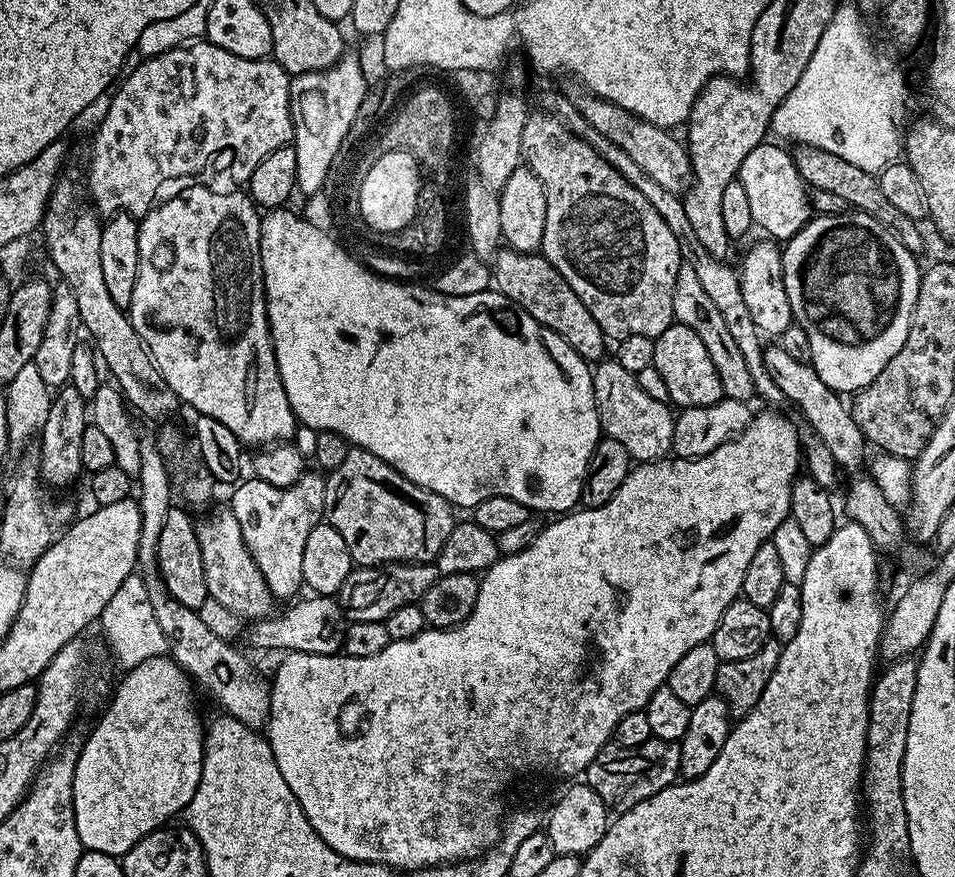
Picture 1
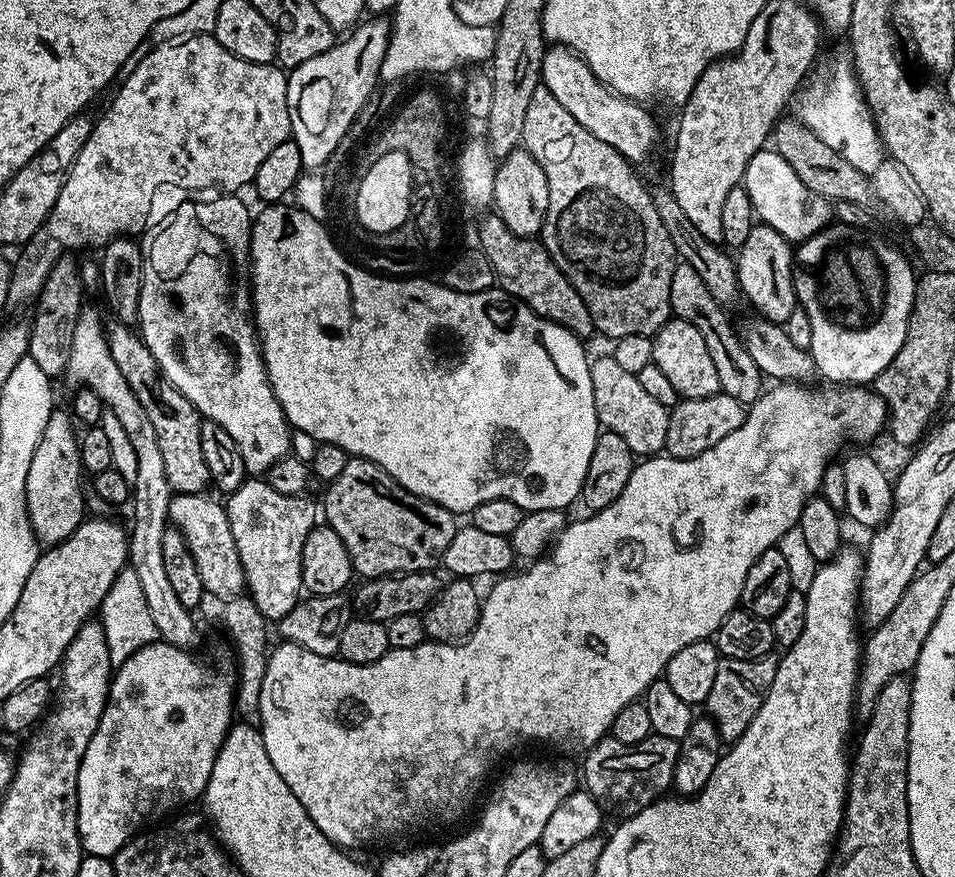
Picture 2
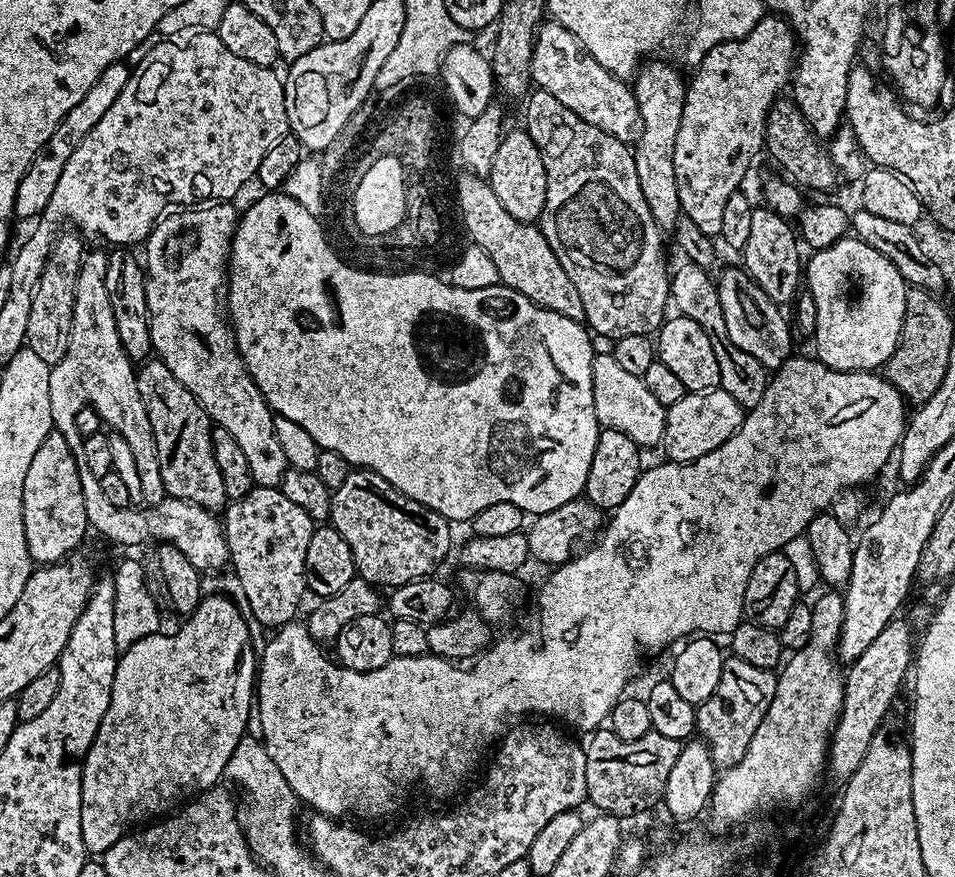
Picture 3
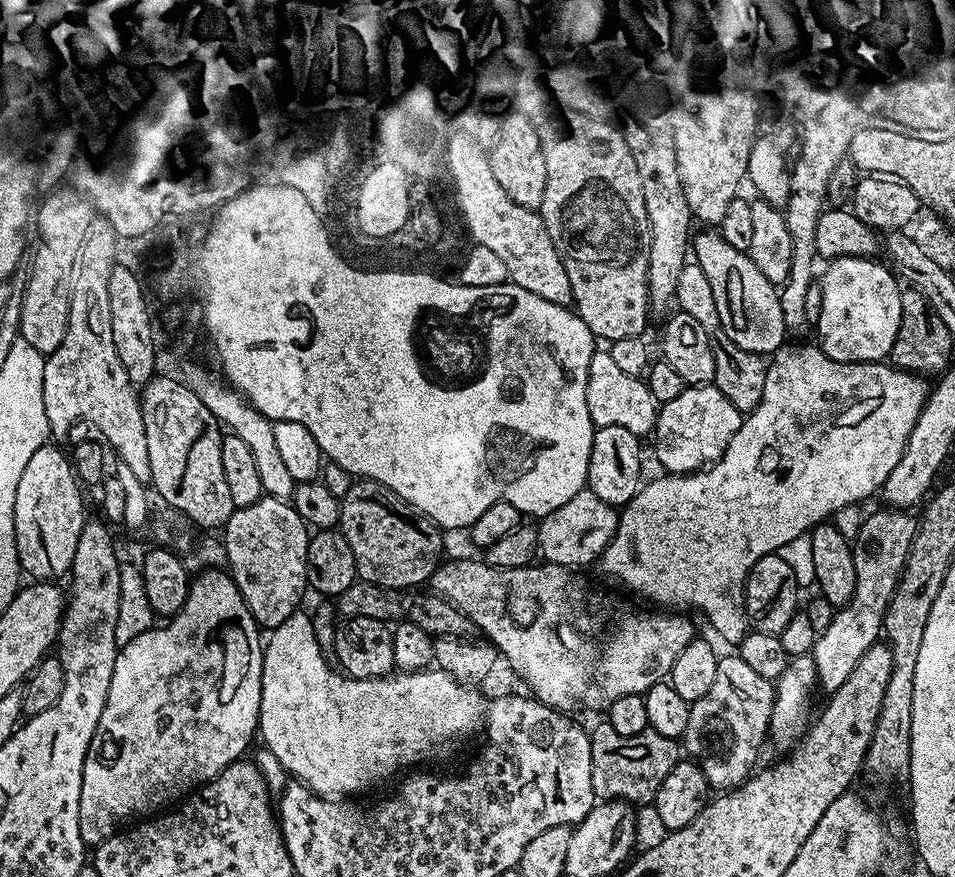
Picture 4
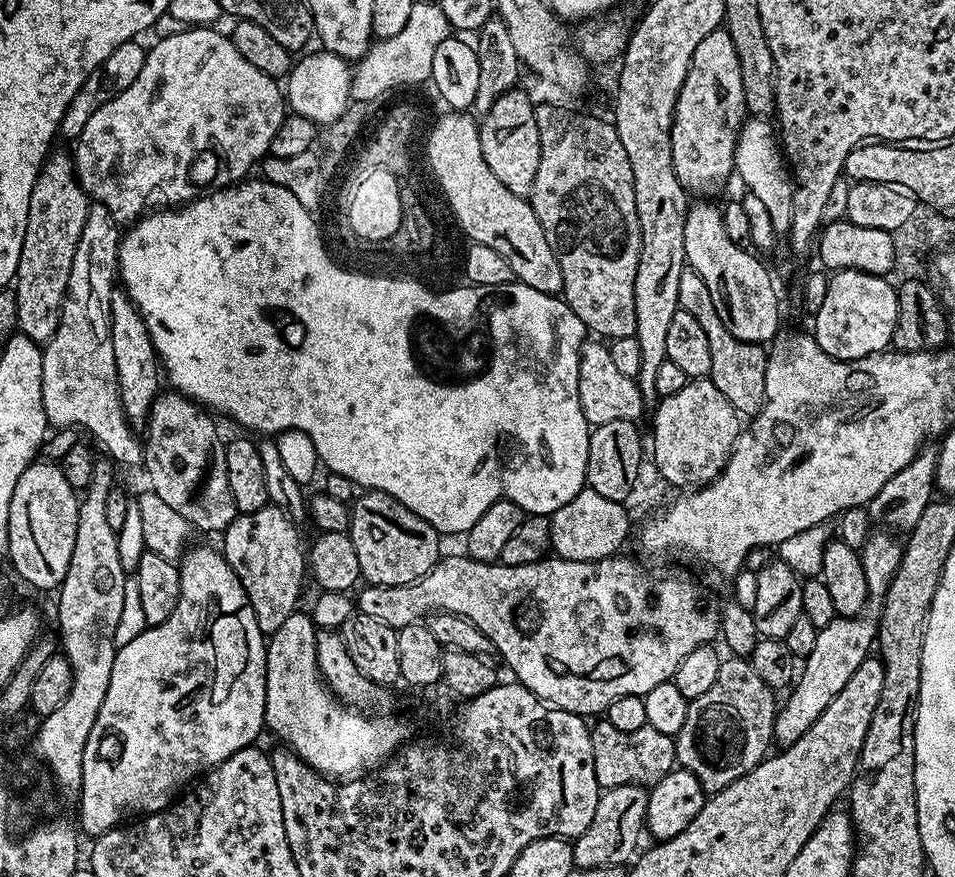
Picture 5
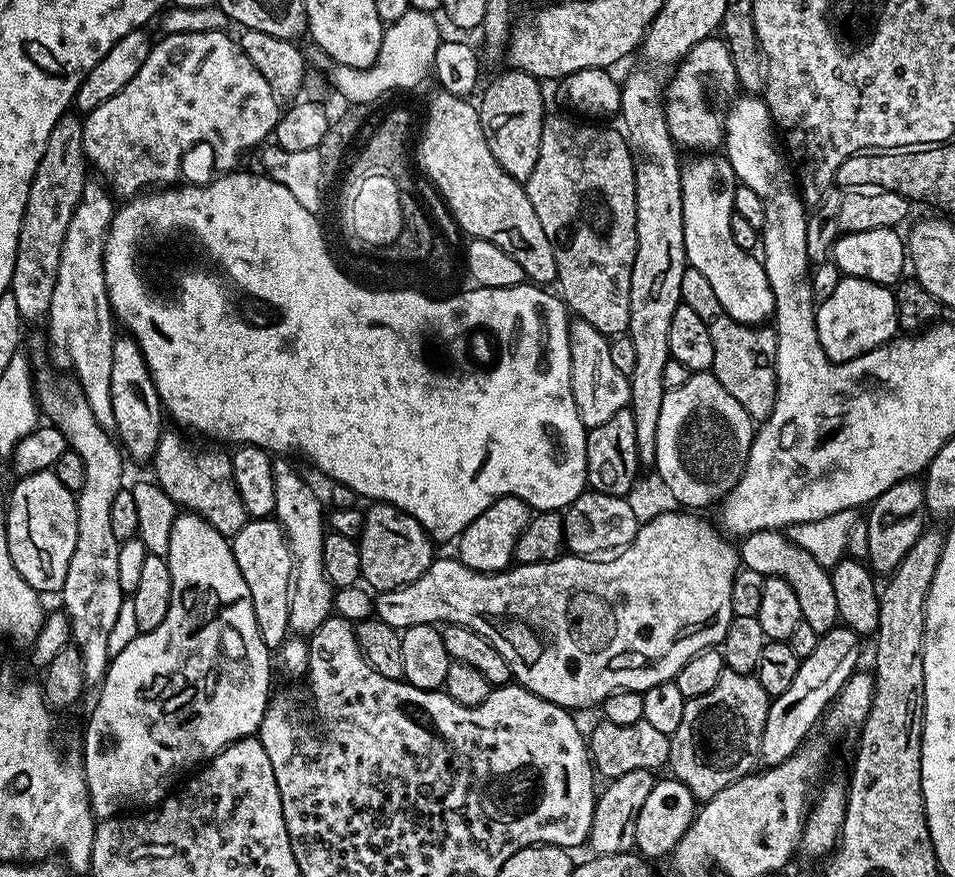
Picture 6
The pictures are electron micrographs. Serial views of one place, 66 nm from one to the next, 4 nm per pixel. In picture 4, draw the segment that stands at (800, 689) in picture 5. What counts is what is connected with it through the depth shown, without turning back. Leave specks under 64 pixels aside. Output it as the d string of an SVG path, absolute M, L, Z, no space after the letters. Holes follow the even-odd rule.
M883 510L884 512L872 512L869 511L867 515L865 515L864 521L862 522L861 530L858 532L858 536L856 537L853 545L852 545L852 553L854 554L854 568L856 573L858 574L858 582L854 586L854 594L850 598L850 602L842 608L837 608L832 613L832 620L828 623L825 628L817 635L816 637L816 645L812 647L812 651L810 653L812 661L814 662L814 666L816 667L816 679L818 681L819 687L821 689L825 688L825 693L833 694L838 690L838 686L842 686L842 682L846 682L847 676L854 671L854 665L862 659L862 654L866 654L866 650L870 650L870 646L874 646L882 636L882 629L884 627L884 615L886 614L886 610L890 606L890 598L896 593L896 587L898 586L898 582L900 581L900 575L902 574L902 570L904 569L904 563L906 562L906 558L910 554L910 546L914 542L914 534L916 533L916 526L918 523L917 517L915 515L909 514L904 510Z

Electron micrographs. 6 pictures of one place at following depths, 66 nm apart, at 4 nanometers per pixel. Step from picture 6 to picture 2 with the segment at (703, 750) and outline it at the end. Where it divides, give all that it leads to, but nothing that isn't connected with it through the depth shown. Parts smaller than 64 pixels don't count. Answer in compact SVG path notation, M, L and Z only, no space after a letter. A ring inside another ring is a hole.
M772 654L757 660L721 659L718 674L714 674L714 686L710 686L706 701L707 715L715 722L721 741L735 742L746 730L746 726L754 722L754 714L758 714L774 682L777 663L777 657Z

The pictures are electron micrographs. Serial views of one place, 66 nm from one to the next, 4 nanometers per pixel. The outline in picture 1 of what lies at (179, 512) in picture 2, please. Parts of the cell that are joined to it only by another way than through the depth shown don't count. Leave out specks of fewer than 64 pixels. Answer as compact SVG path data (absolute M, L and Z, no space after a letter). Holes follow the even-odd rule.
M224 506L220 514L204 522L202 520L197 525L196 534L199 549L202 550L208 595L243 619L257 620L269 617L273 613L273 606L276 606L275 597L266 586L265 578L245 546L241 526L232 510Z

